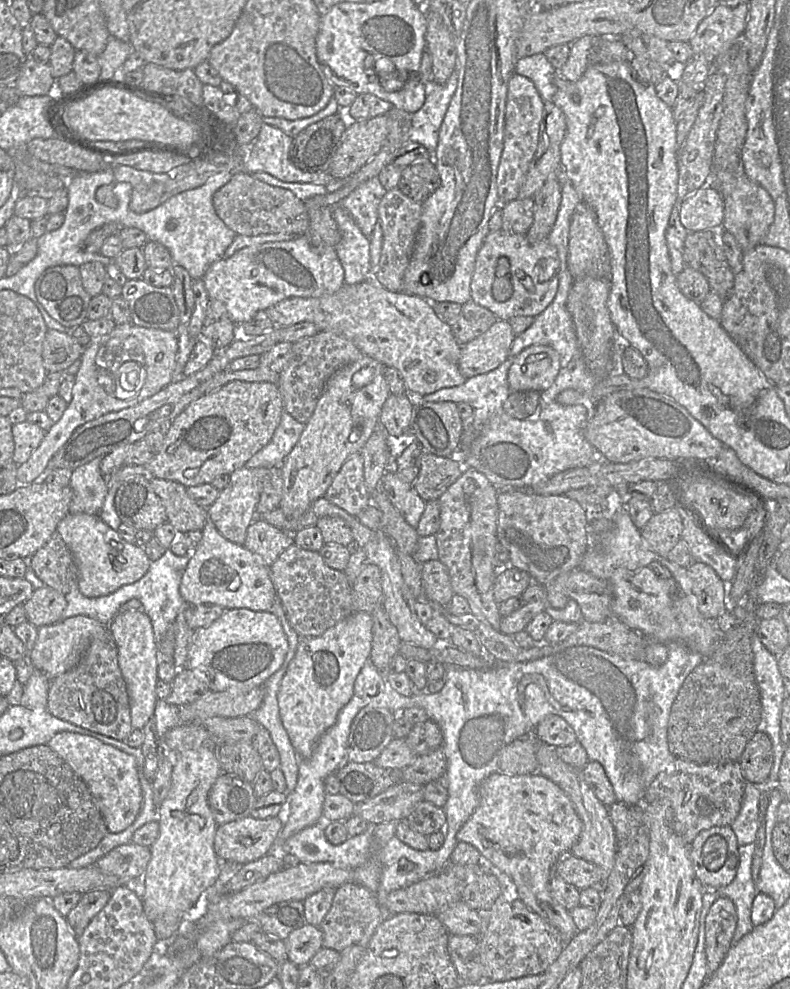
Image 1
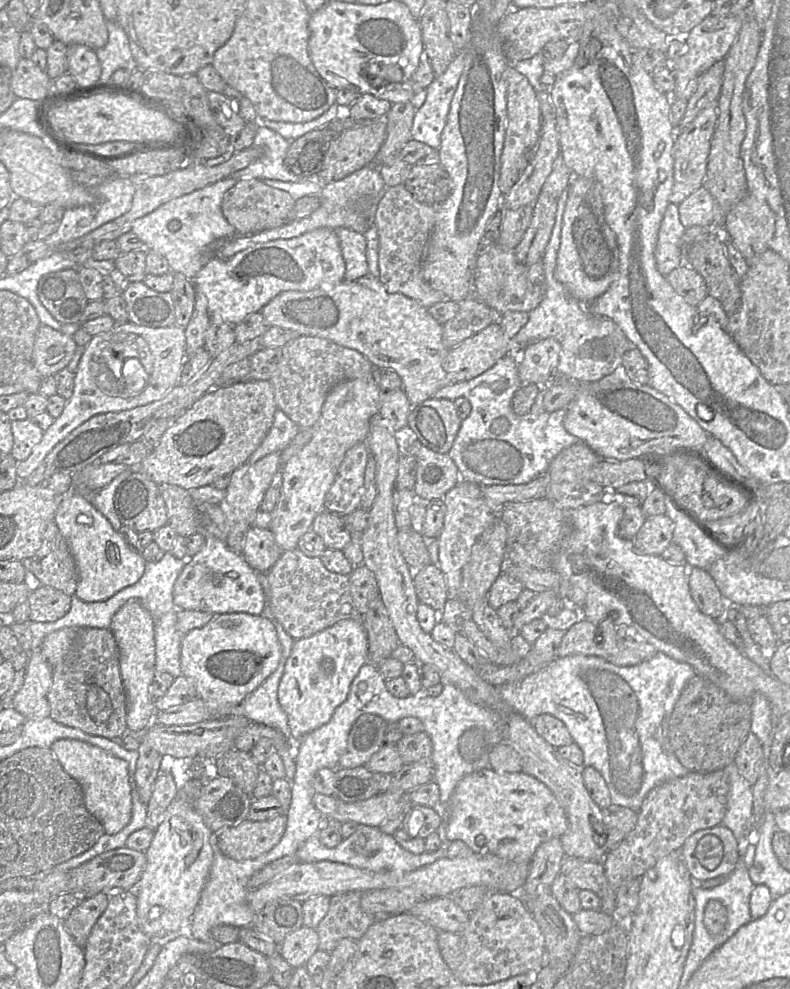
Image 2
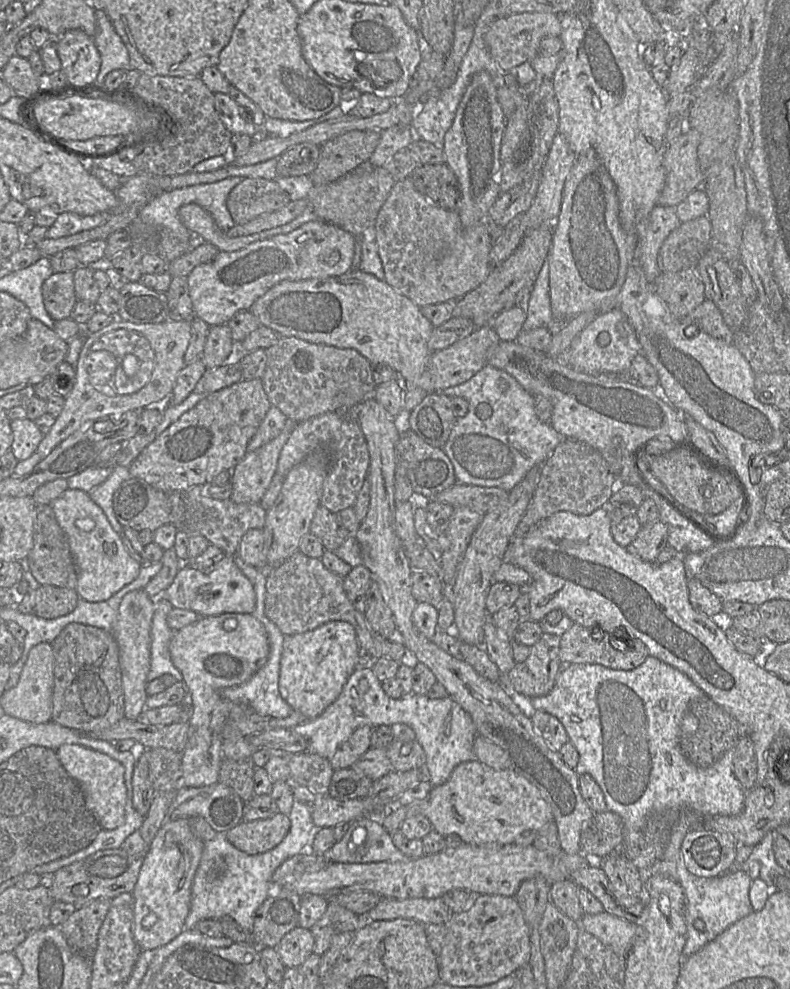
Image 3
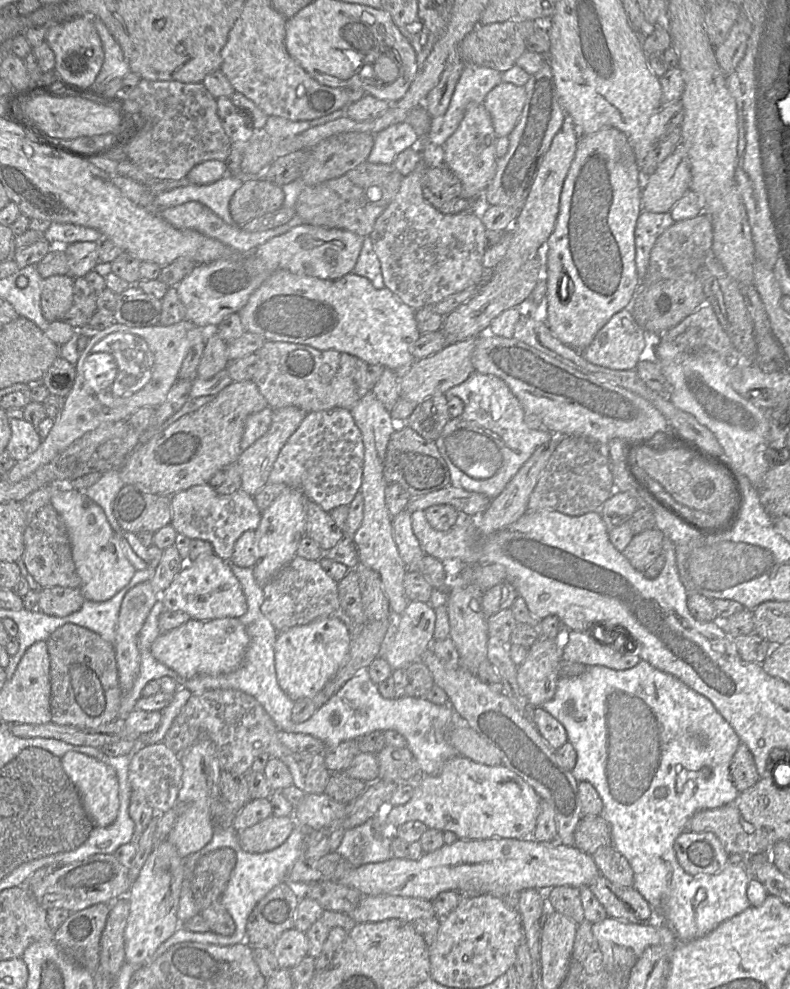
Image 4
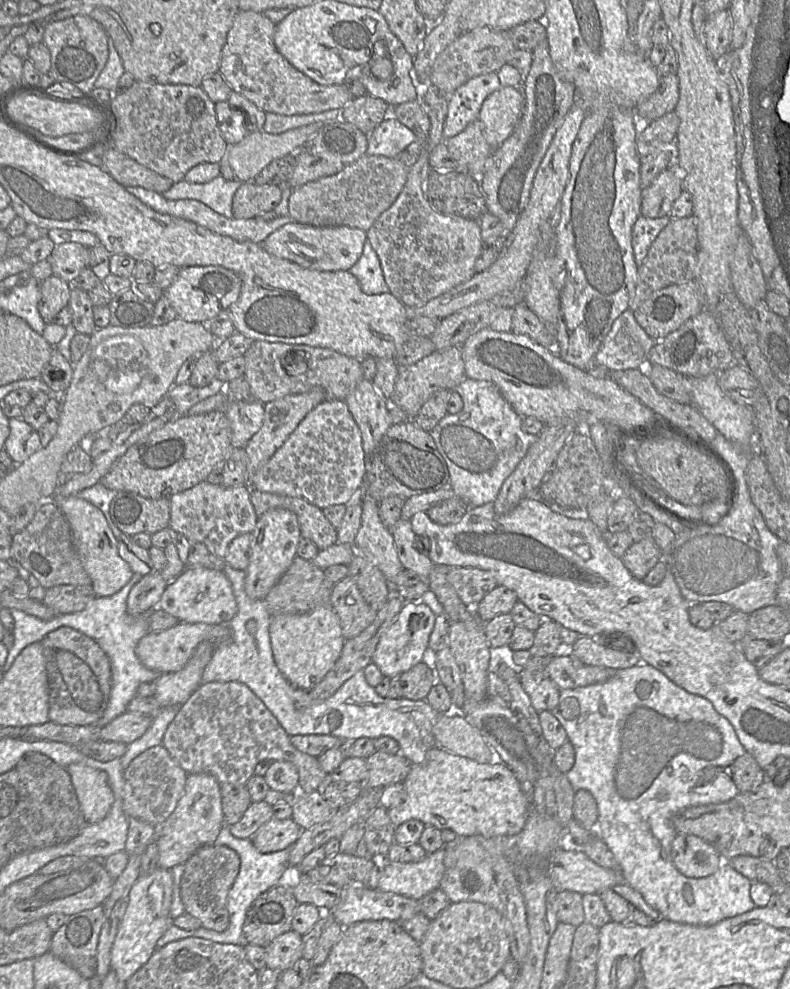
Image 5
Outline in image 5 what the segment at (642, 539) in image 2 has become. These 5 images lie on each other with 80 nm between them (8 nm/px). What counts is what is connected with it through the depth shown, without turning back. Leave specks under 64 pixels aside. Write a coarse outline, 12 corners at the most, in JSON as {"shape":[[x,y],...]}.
{"shape":[[653,538],[633,542],[624,566],[643,580],[661,560]]}

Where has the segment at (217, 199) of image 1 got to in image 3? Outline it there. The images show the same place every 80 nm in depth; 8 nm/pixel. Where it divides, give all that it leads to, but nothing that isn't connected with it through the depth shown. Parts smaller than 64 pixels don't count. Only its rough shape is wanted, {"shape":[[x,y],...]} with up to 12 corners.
{"shape":[[244,178],[228,194],[235,224],[291,201],[274,180]]}

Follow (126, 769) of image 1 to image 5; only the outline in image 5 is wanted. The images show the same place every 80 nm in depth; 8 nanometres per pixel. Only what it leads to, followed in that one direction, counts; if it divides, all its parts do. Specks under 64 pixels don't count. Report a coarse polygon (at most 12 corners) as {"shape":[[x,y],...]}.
{"shape":[[79,763],[66,769],[87,823],[114,802],[106,772]]}

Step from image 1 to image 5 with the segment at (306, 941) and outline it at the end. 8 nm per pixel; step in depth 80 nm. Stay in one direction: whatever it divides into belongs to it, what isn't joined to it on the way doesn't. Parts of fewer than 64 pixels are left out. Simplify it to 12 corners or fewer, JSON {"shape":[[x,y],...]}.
{"shape":[[289,930],[265,947],[267,968],[282,972],[303,957]]}

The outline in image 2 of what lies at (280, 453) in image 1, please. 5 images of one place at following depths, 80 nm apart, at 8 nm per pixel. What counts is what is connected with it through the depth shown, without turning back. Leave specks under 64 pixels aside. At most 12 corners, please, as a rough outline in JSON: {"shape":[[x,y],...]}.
{"shape":[[281,409],[246,463],[284,450],[301,428]]}

